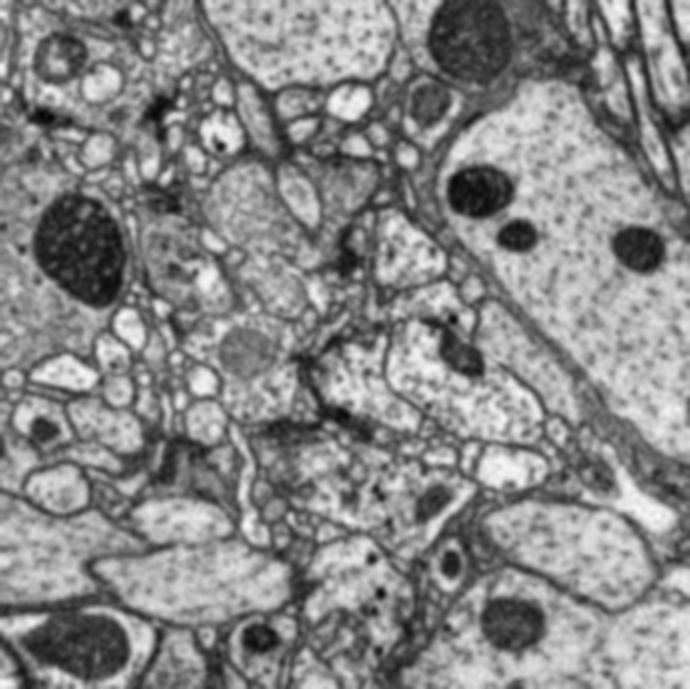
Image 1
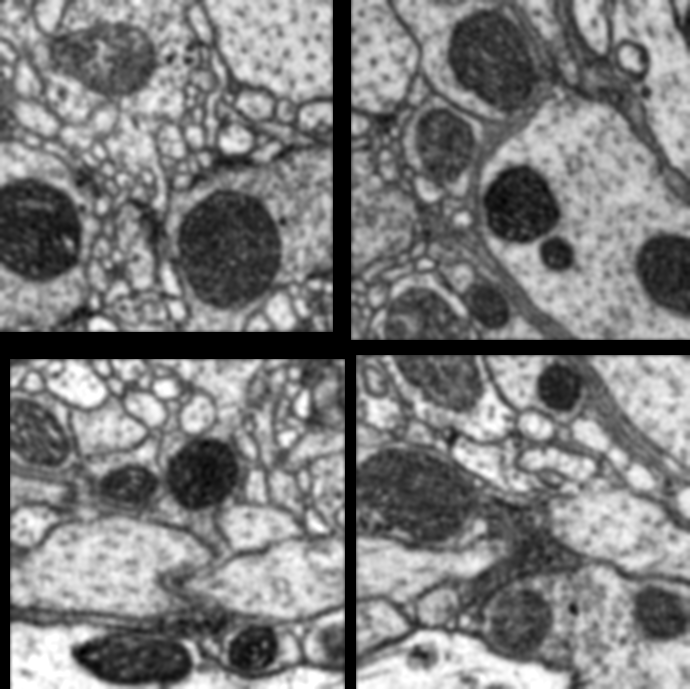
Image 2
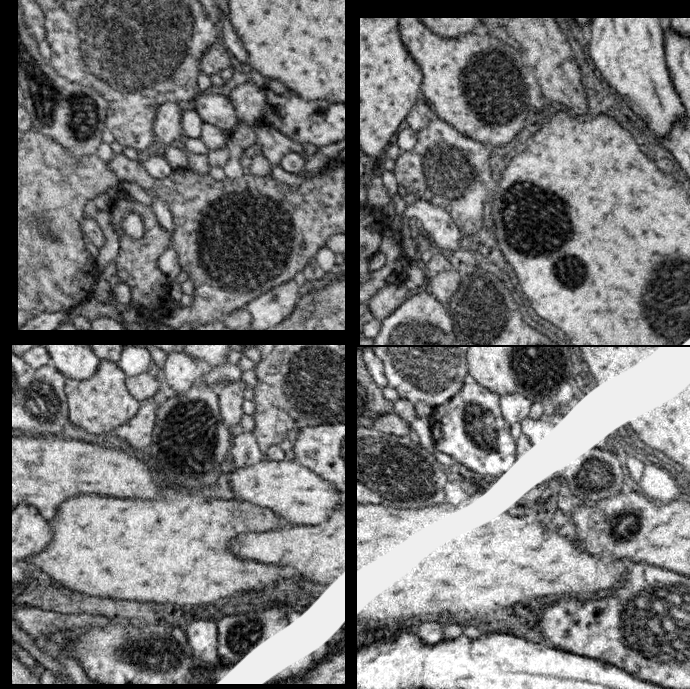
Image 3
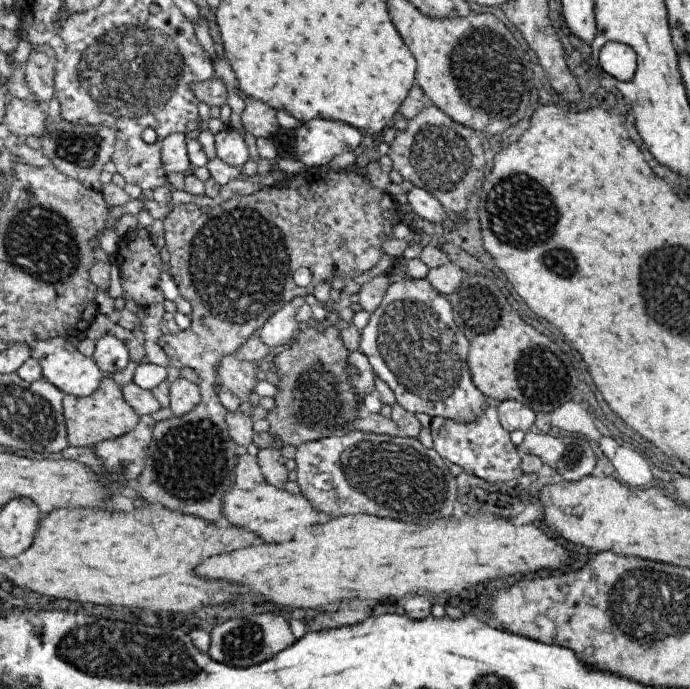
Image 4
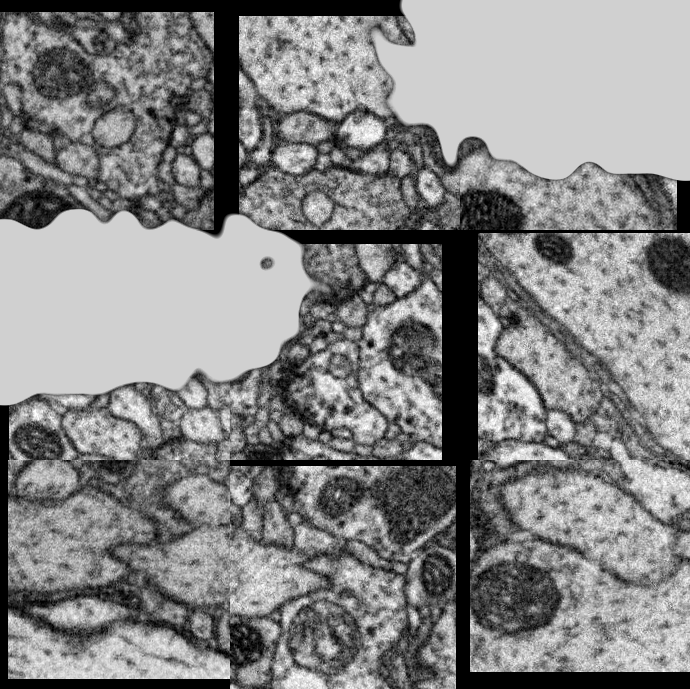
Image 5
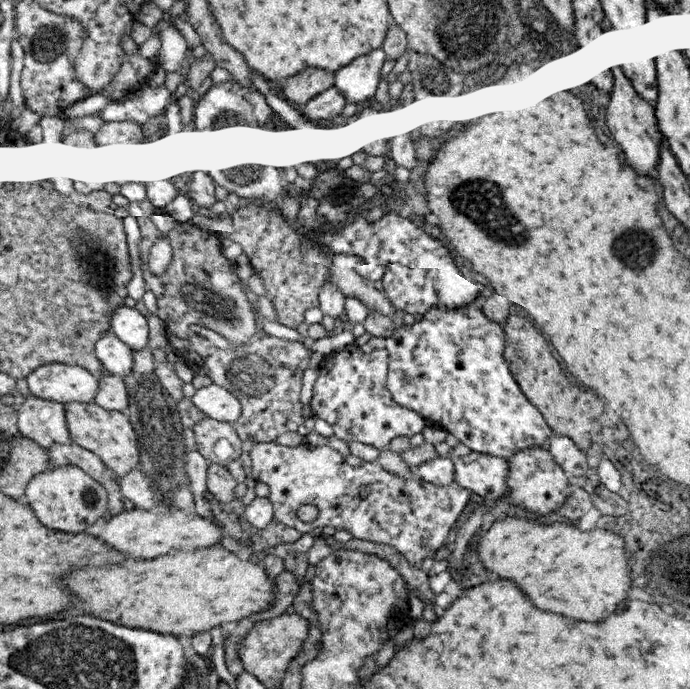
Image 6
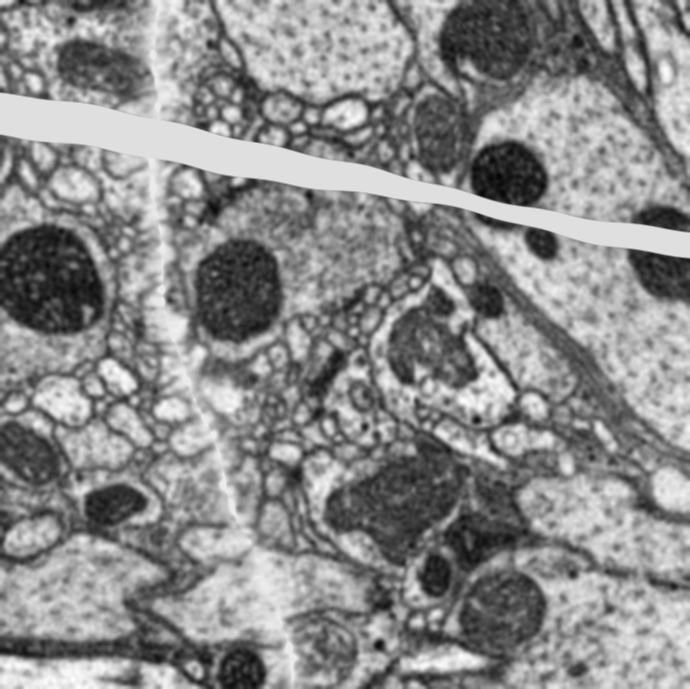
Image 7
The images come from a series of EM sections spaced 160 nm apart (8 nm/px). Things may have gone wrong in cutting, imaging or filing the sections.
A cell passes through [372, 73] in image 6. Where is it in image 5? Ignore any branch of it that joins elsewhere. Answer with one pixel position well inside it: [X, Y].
[364, 131]

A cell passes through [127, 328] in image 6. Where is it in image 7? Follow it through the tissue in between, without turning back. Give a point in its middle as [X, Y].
[120, 382]

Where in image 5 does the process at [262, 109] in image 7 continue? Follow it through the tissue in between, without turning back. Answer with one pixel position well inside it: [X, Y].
[303, 128]

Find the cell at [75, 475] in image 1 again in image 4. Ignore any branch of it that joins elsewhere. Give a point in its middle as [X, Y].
[14, 532]

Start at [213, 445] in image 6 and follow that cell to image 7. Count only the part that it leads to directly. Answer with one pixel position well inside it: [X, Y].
[187, 440]

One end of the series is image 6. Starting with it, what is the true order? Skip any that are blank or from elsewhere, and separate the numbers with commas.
6, 1, 5, 7, 2, 4, 3

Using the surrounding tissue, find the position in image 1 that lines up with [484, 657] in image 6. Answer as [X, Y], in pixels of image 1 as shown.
[481, 647]

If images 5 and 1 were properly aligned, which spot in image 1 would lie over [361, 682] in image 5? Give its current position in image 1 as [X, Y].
[376, 681]

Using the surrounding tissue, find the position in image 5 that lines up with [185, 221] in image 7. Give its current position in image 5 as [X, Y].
[176, 204]

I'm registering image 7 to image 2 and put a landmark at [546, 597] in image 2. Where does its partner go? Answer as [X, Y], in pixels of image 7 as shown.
[531, 583]

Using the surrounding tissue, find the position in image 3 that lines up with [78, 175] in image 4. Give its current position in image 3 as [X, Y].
[77, 139]

